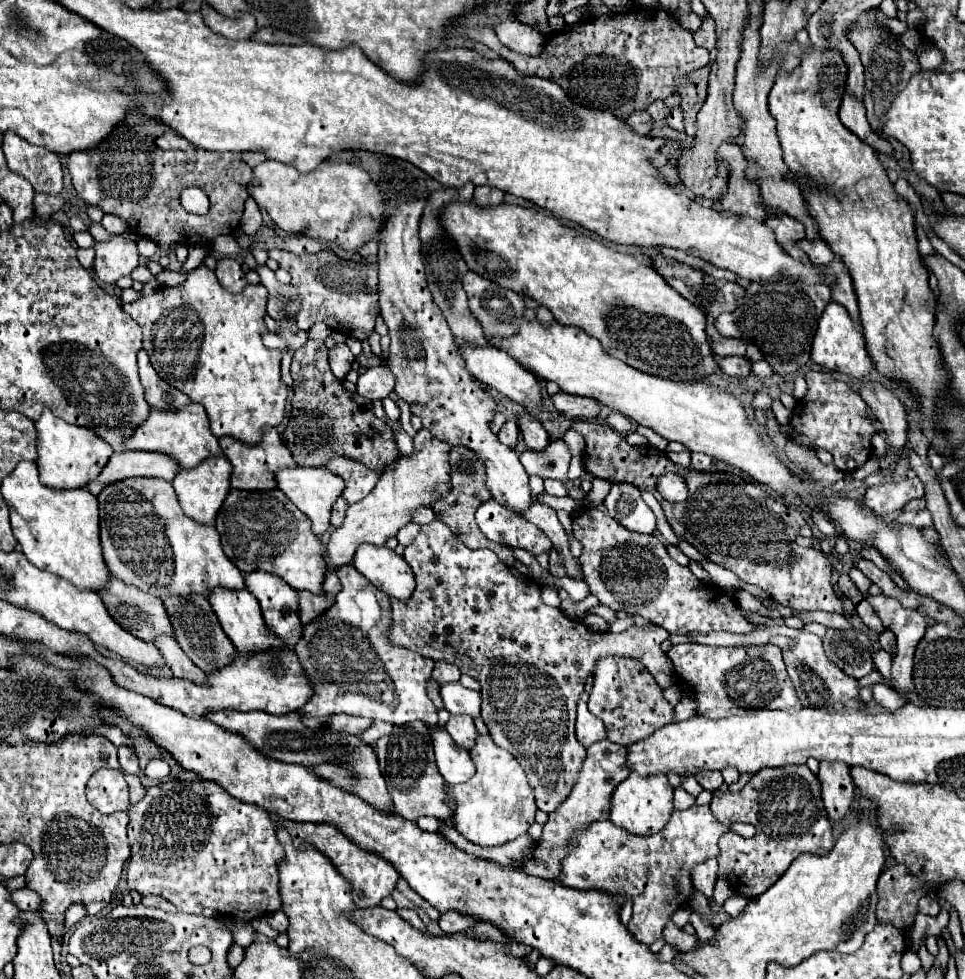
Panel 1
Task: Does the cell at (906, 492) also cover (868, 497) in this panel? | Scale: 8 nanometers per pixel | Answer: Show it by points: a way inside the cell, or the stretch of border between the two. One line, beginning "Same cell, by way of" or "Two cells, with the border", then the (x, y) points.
Same cell, by way of (887, 492)

